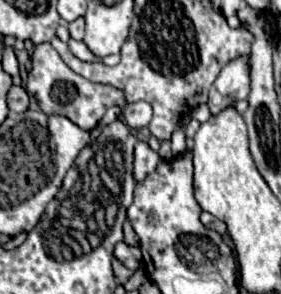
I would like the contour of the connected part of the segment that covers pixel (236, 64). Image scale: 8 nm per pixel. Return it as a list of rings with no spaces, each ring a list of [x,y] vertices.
[[[243,56],[227,64],[227,68],[223,68],[219,78],[211,86],[207,106],[211,114],[219,114],[221,110],[229,108],[235,100],[247,98],[247,92],[249,92],[249,64],[247,58]]]

